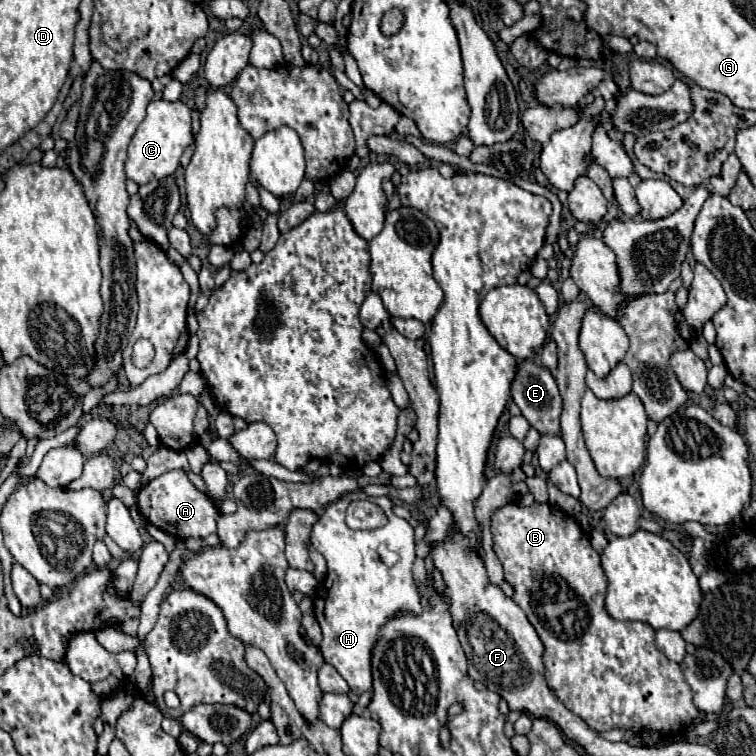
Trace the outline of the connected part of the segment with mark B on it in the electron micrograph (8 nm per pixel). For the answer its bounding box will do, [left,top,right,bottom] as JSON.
[491,501,699,735]

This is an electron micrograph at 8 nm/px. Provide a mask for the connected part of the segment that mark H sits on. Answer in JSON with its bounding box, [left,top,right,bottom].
[311,491,421,695]

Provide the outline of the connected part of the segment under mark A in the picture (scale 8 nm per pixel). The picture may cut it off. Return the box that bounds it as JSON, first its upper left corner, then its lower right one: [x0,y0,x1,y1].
[137,471,219,539]

